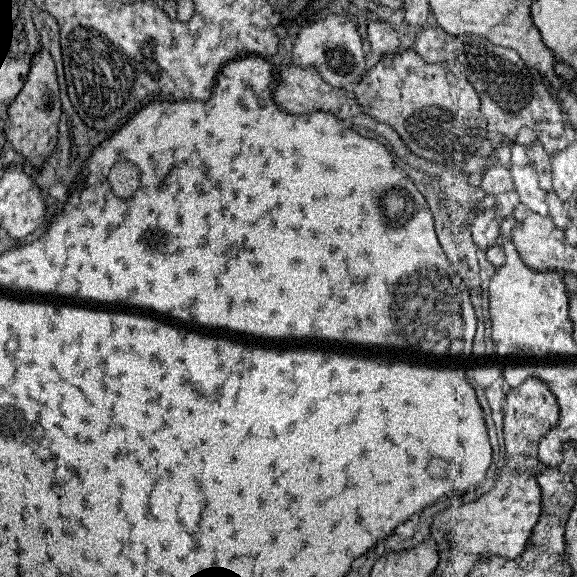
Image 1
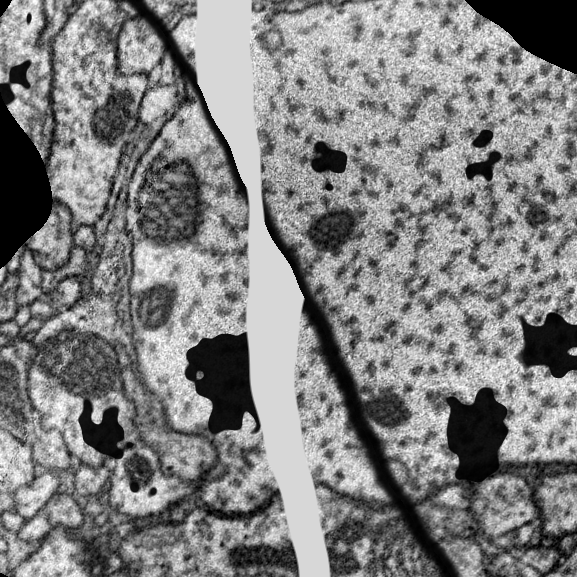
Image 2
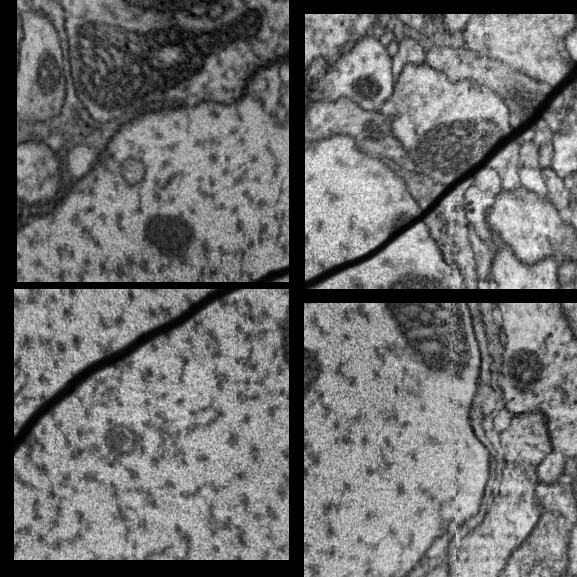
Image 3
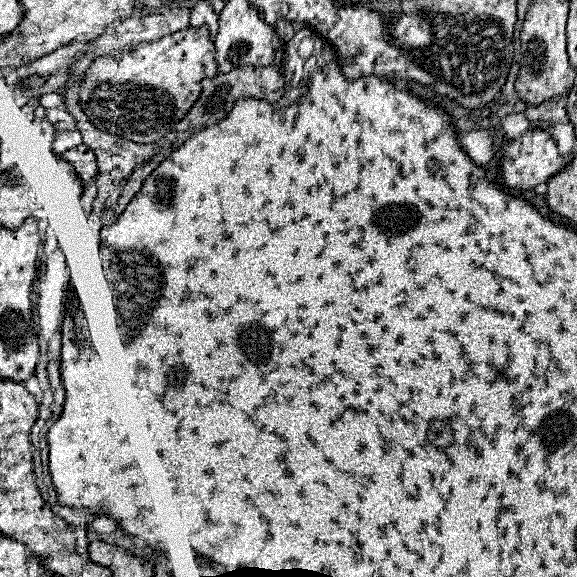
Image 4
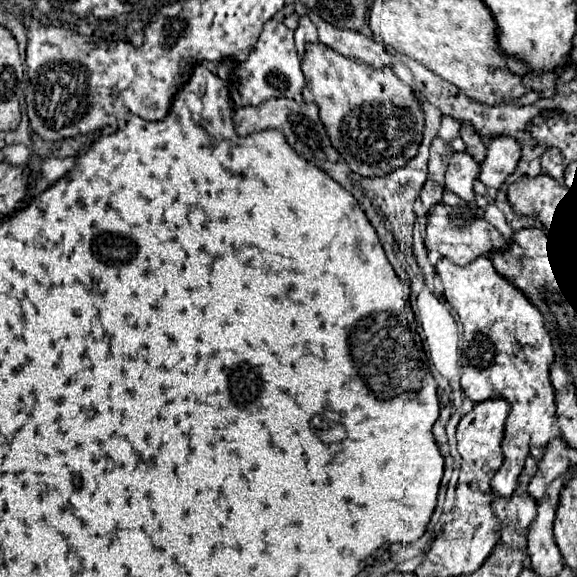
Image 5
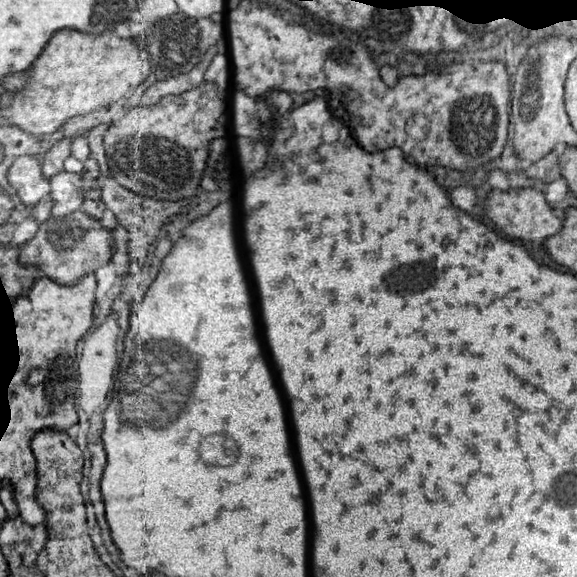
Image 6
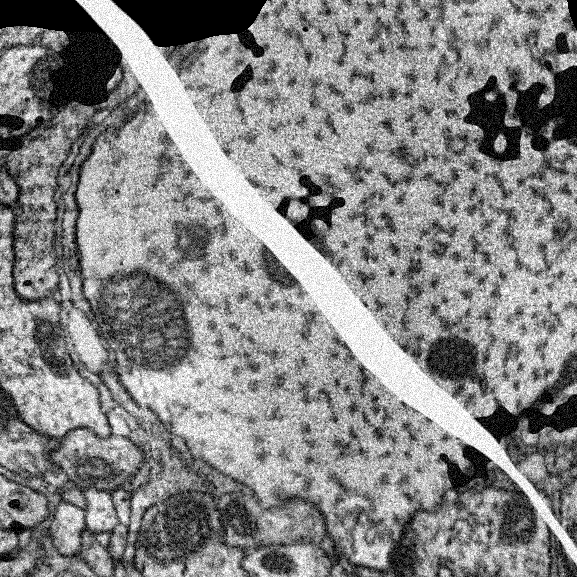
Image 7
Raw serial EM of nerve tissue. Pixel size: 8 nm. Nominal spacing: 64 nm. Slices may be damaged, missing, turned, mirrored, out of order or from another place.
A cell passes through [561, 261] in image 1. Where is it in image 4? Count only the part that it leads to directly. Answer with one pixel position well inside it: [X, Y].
[9, 204]

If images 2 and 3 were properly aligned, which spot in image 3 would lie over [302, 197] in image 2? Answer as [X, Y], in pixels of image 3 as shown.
[340, 382]

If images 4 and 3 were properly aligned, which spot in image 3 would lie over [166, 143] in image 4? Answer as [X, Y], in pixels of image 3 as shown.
[418, 180]

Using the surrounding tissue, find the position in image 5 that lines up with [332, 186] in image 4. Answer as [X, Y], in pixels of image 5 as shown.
[175, 218]

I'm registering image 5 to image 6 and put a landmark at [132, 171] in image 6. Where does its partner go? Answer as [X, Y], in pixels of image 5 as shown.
[396, 143]

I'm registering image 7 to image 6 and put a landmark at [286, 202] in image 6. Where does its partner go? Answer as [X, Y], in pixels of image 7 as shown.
[339, 473]

